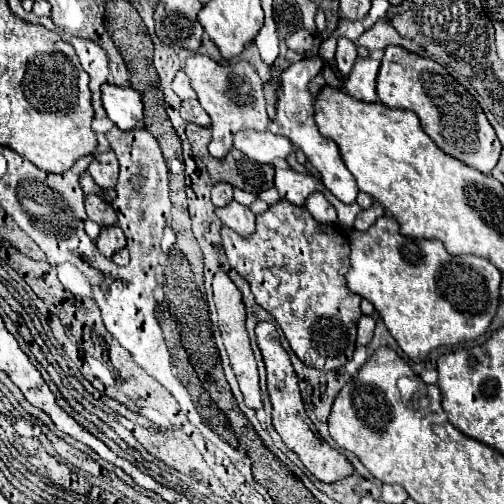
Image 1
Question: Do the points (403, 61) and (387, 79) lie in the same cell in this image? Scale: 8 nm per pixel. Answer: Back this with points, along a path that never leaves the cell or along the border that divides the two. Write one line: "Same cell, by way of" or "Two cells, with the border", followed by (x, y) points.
Same cell, by way of (408, 73)

